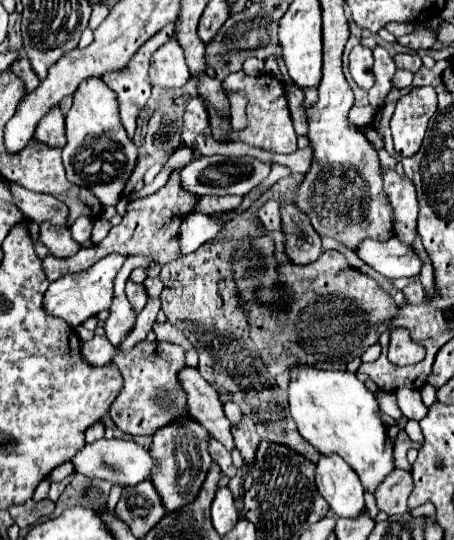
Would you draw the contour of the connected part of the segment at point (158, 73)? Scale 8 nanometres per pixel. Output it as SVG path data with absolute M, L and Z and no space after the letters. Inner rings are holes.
M172 37L150 59L150 83L156 87L182 87L190 79L180 43Z

